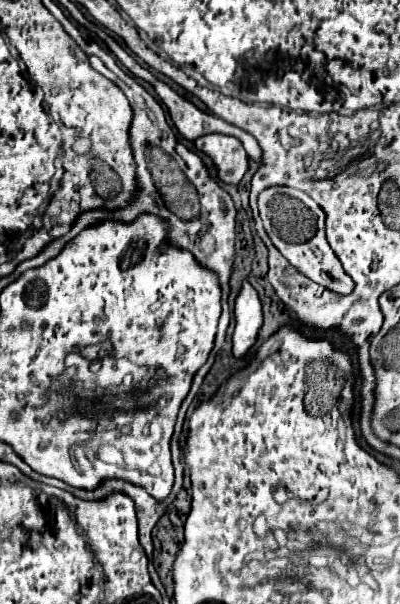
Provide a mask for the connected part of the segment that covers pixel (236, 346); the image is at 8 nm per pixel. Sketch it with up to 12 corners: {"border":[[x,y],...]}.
{"border":[[245,282],[235,302],[233,356],[245,358],[263,326],[255,288]]}

